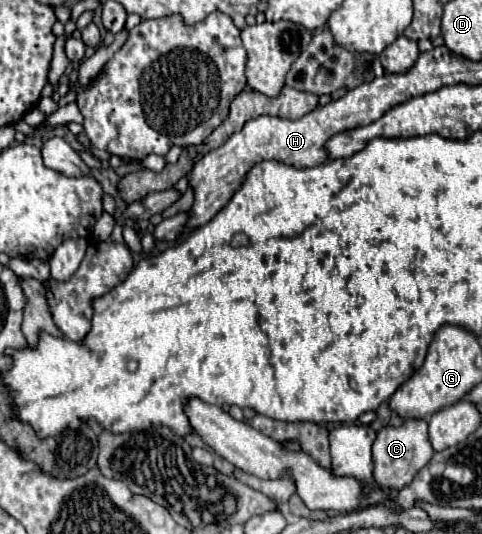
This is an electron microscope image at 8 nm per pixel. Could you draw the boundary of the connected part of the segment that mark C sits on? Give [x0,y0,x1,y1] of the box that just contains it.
[372,420,436,490]

